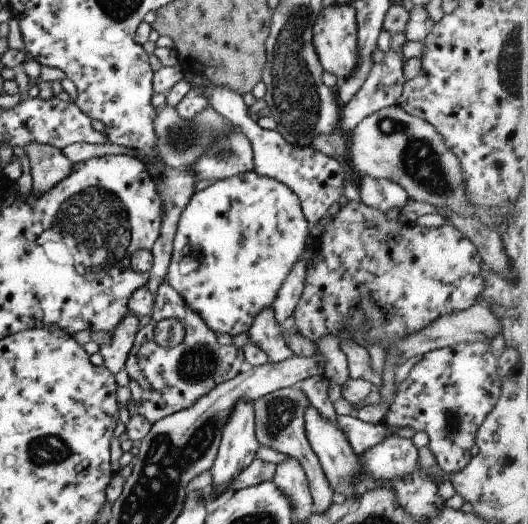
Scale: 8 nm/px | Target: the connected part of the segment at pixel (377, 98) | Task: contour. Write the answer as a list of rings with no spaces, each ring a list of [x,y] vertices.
[[[401,32],[397,34],[390,34],[389,50],[384,52],[383,60],[381,62],[373,63],[371,66],[371,72],[367,74],[367,78],[363,80],[361,88],[355,92],[355,96],[349,99],[347,104],[340,107],[340,118],[337,122],[337,131],[343,136],[348,136],[350,132],[355,128],[356,124],[359,124],[363,118],[377,112],[382,108],[395,105],[399,94],[403,88],[403,83],[406,81],[403,78],[403,63],[404,60],[401,58],[401,46],[406,41],[405,35]]]

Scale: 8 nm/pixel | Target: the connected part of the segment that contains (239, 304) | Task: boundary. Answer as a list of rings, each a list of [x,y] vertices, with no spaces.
[[[253,171],[217,179],[210,186],[195,191],[181,211],[165,281],[213,334],[233,337],[241,332],[247,333],[253,318],[263,308],[271,306],[285,276],[305,250],[308,230],[309,224],[301,212],[299,199],[281,182]]]

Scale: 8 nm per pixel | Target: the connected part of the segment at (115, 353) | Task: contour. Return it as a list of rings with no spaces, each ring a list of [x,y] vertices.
[[[124,316],[111,331],[108,342],[98,346],[98,353],[103,359],[103,366],[114,375],[124,368],[127,353],[133,346],[133,339],[139,330],[137,316]]]

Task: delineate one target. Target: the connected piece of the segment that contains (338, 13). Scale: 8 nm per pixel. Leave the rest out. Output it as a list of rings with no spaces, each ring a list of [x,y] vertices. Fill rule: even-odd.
[[[331,4],[323,8],[312,24],[311,42],[319,64],[323,71],[333,73],[333,76],[337,78],[337,84],[343,83],[359,62],[356,32],[355,10],[353,5],[349,4],[337,4],[337,6]]]

